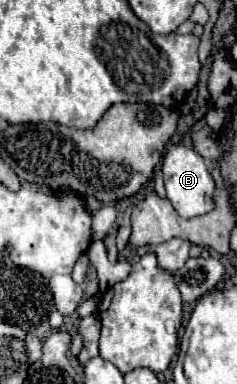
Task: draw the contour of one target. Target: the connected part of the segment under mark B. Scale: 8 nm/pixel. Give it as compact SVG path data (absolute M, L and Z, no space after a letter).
M176 145L172 147L162 161L162 173L164 173L164 185L168 201L174 205L180 217L200 217L210 213L214 209L214 179L210 175L210 169L206 167L206 161L202 155L198 155L192 147Z

